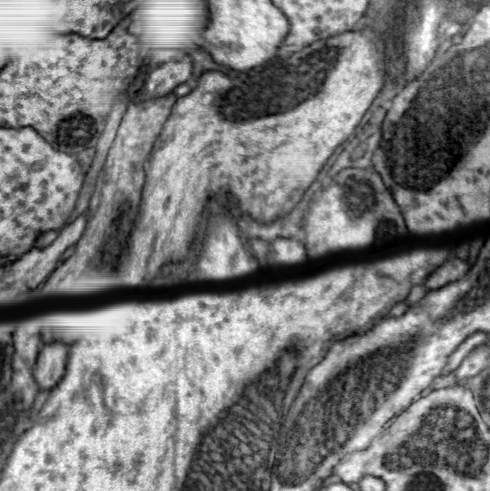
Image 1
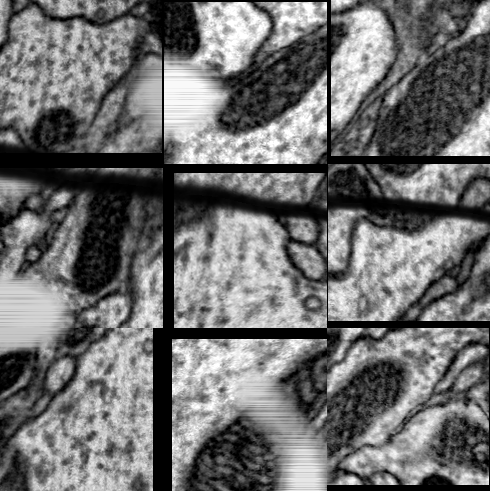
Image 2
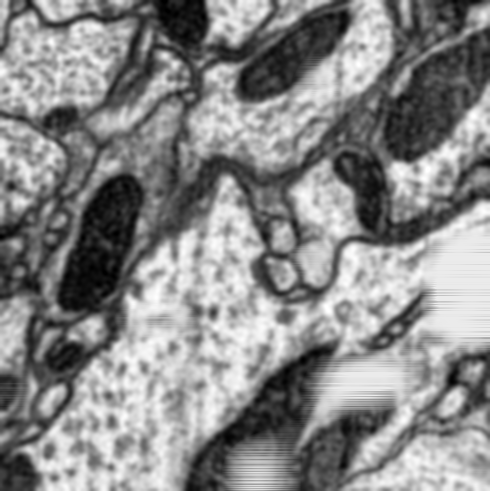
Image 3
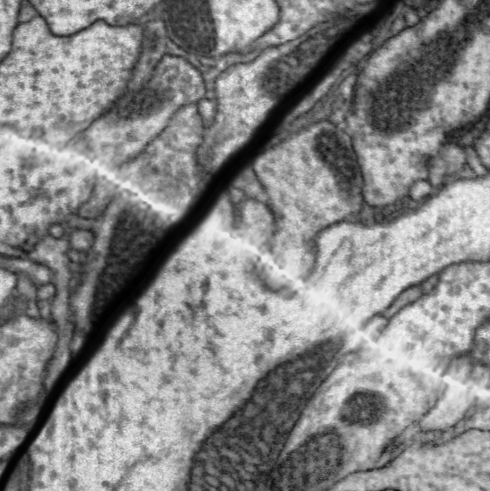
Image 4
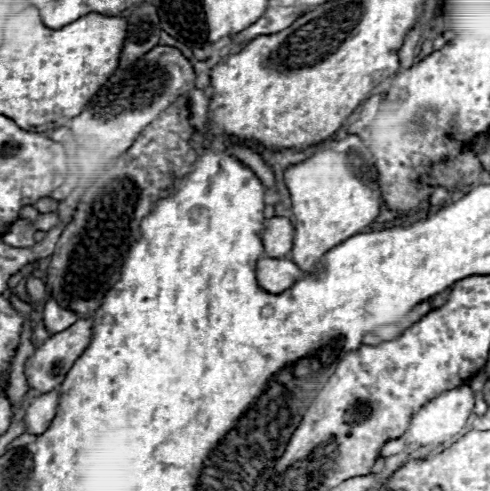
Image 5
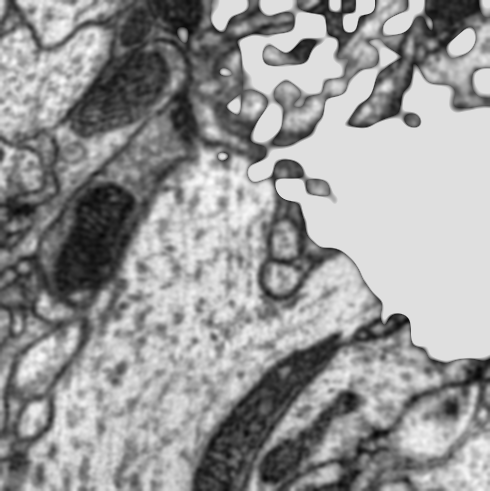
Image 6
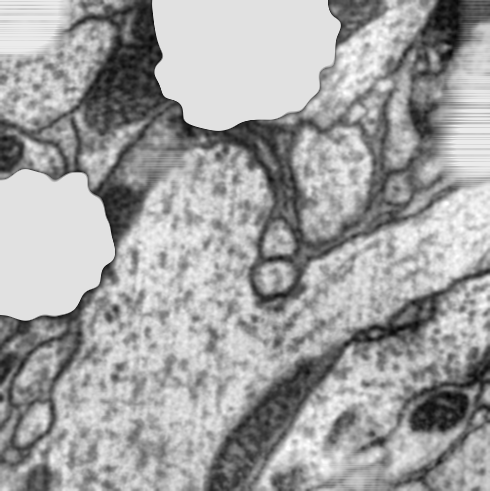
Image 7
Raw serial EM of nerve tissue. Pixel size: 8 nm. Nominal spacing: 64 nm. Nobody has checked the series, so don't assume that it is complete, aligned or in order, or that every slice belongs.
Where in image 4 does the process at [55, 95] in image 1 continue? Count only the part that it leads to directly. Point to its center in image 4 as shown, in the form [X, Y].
[55, 87]

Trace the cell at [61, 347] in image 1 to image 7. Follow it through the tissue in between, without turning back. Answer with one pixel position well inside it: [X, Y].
[33, 425]

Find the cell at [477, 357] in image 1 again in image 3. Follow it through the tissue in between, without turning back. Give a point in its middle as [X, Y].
[454, 401]

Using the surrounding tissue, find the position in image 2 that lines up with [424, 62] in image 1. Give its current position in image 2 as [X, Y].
[422, 53]

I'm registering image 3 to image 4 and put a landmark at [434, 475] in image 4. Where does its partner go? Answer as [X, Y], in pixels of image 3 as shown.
[432, 476]

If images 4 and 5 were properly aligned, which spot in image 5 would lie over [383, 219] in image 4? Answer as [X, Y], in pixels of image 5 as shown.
[402, 231]

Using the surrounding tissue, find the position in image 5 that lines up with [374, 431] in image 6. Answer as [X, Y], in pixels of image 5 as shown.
[379, 440]

